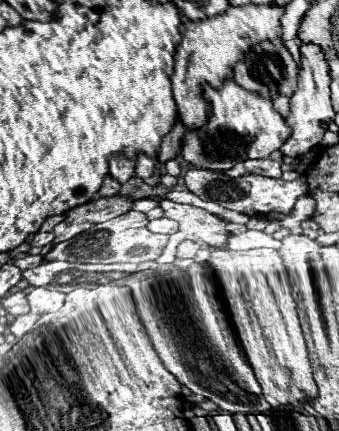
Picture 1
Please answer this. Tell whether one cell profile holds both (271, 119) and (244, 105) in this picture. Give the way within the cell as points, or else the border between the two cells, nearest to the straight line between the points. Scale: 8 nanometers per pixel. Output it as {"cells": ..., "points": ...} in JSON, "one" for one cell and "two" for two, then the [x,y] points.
{"cells":"one","points":[[255,110]]}

